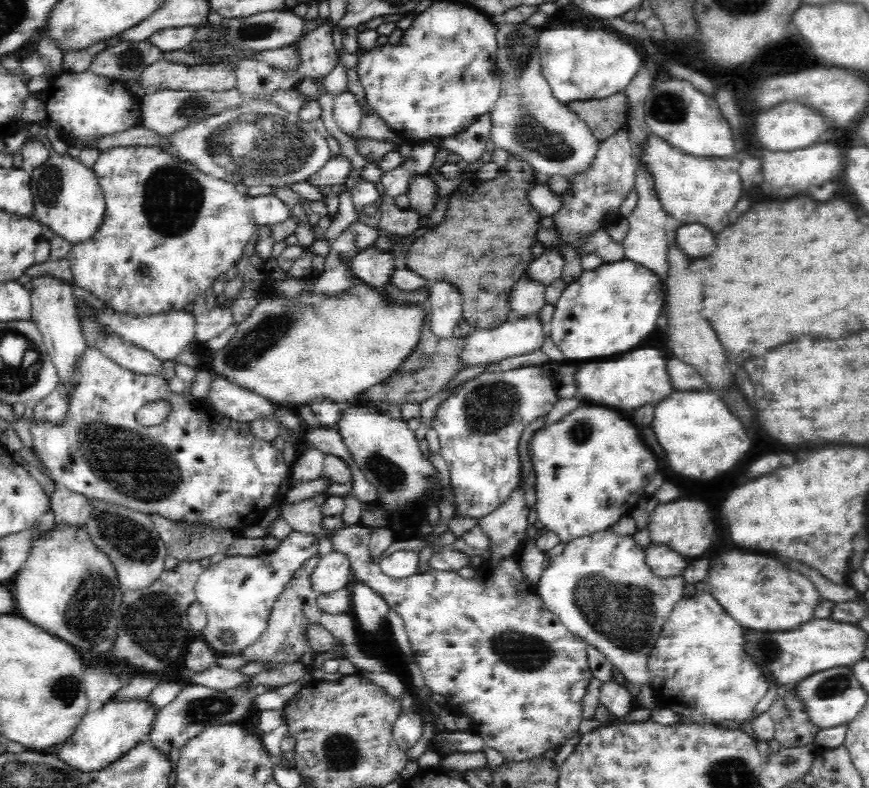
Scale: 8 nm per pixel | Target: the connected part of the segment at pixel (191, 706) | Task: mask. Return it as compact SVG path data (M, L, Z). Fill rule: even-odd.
M185 684L172 702L164 708L158 709L156 720L152 722L150 732L146 734L146 737L160 755L164 755L166 760L170 760L169 755L172 748L182 748L192 737L199 735L205 728L228 723L240 724L242 718L253 713L251 703L257 695L274 692L276 689L275 686L259 685L248 692L243 692L238 688L228 690L228 692L215 692L201 686L201 684Z

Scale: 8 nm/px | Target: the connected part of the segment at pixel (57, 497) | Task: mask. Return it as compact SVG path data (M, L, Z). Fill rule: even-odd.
M59 486L51 496L50 511L54 514L54 527L80 527L90 516L90 503L80 494Z

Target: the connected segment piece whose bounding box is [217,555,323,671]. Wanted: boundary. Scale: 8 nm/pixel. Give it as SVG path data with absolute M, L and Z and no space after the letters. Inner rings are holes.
M318 555L312 556L298 568L298 571L294 574L290 583L286 584L281 596L278 596L270 612L266 631L256 643L249 644L249 646L235 653L218 652L217 656L240 655L246 661L246 664L249 662L260 662L263 667L262 671L272 671L284 665L300 662L302 656L307 652L315 656L316 653L311 647L310 641L308 641L308 630L314 628L314 626L321 625L323 612L317 604L318 595L316 595L313 592L313 588L311 588L310 576L314 568L318 565L319 560Z

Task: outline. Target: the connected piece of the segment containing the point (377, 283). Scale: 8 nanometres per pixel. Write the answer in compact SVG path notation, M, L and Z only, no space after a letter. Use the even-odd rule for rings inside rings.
M374 245L356 252L350 258L349 267L362 283L381 289L390 283L392 273L401 261L394 257L392 250L378 250Z

